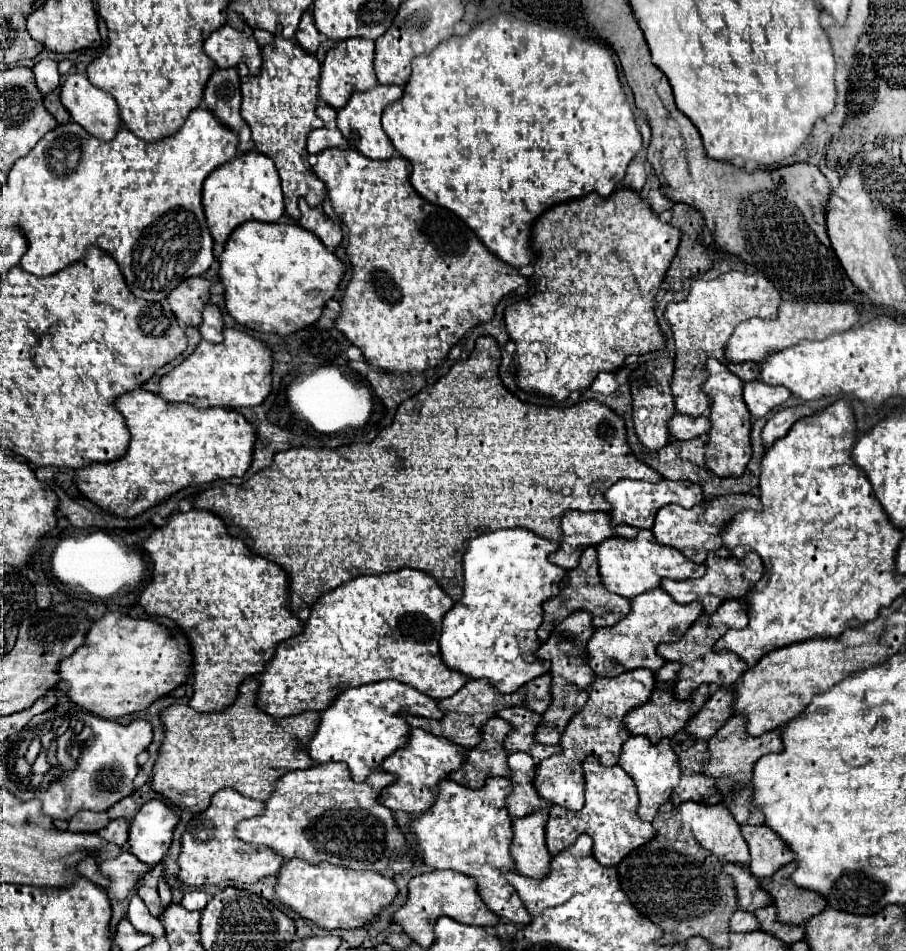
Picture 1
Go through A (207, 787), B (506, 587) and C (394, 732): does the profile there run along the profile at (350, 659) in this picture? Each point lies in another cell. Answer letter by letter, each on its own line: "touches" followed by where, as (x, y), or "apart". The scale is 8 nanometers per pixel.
A: touches (270, 714)
B: touches (440, 652)
C: touches (377, 681)

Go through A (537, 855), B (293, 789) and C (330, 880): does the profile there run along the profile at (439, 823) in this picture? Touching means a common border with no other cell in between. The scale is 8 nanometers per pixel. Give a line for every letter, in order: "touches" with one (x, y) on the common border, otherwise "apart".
A: touches (510, 844)
B: touches (417, 849)
C: apart

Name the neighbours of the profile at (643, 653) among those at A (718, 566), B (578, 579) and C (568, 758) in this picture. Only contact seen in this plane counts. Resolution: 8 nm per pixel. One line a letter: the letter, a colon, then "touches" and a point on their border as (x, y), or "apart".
A: touches (682, 603)
B: touches (618, 620)
C: touches (625, 671)

